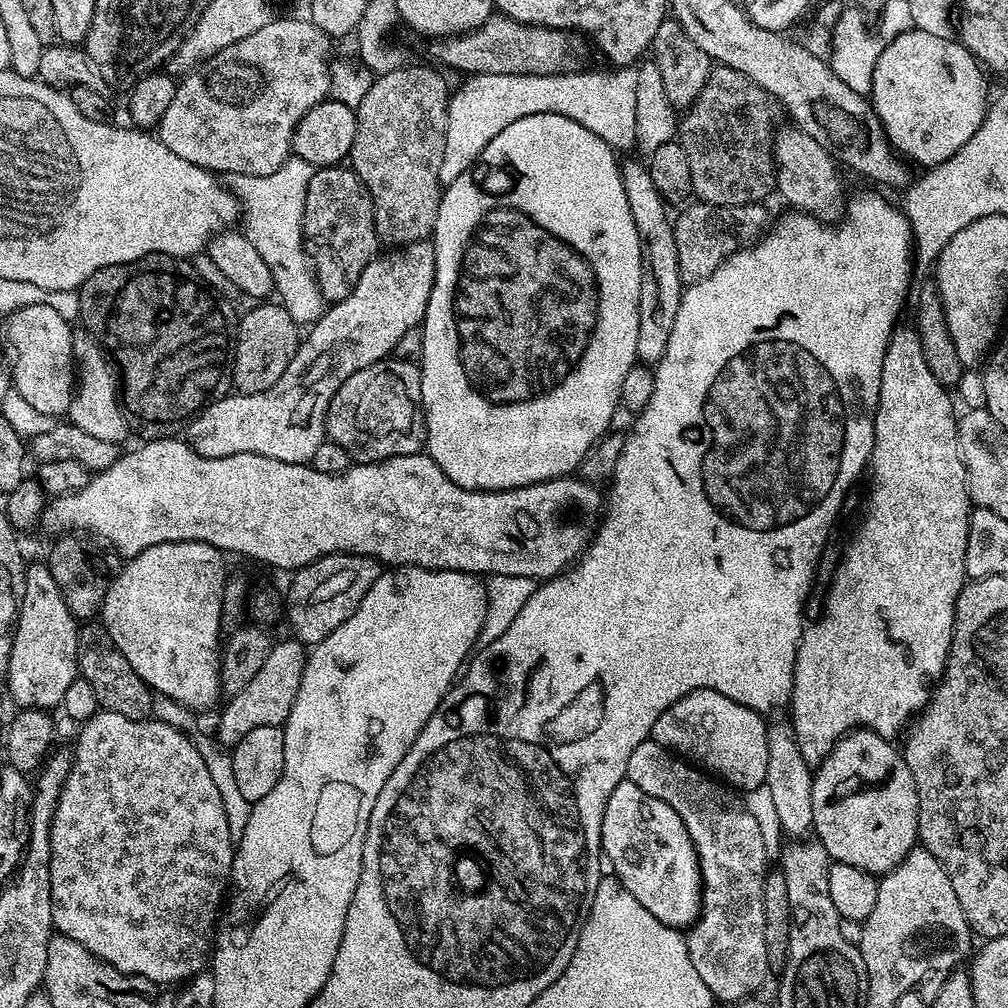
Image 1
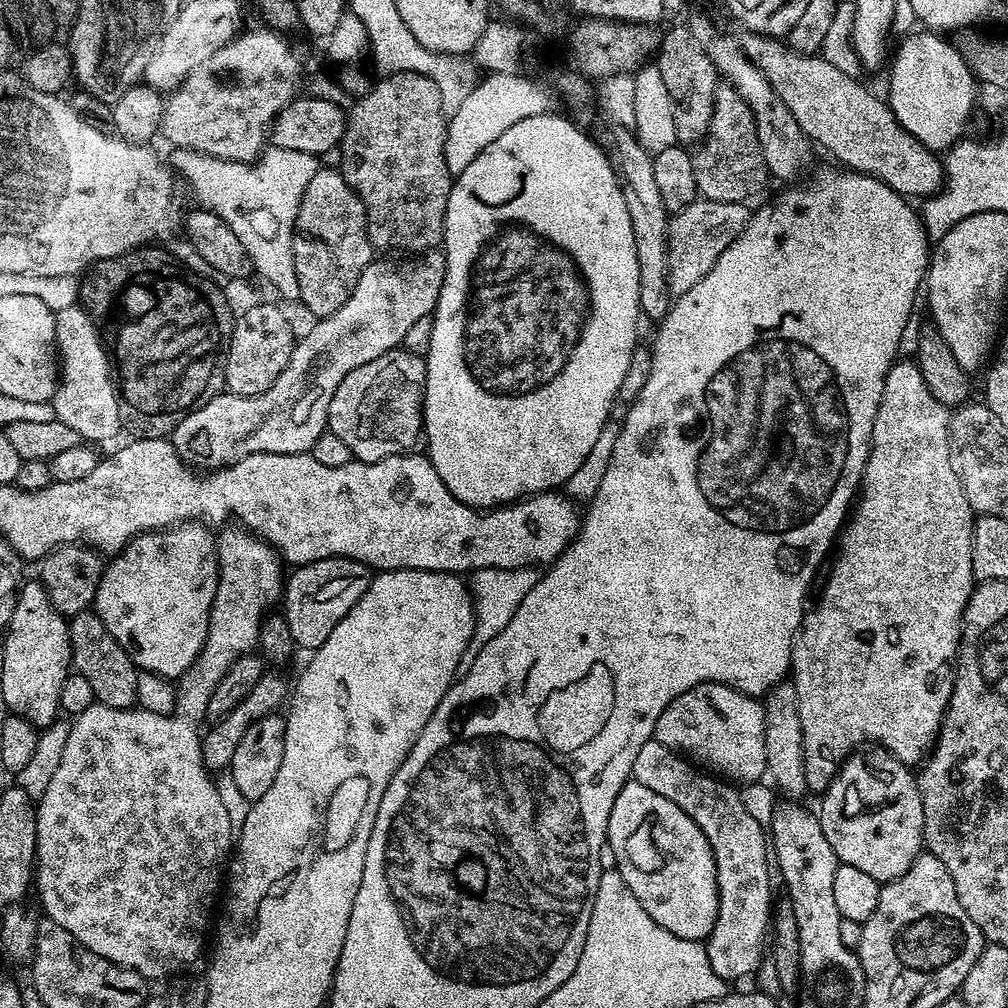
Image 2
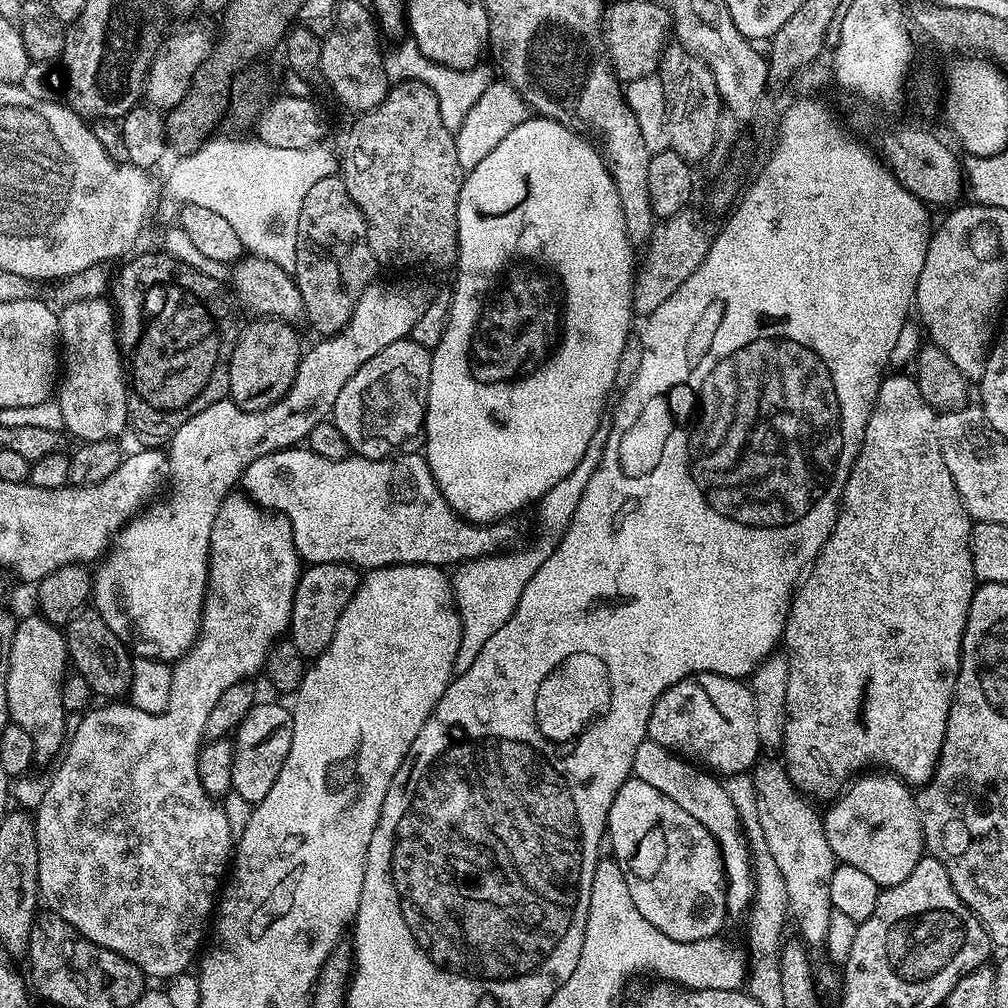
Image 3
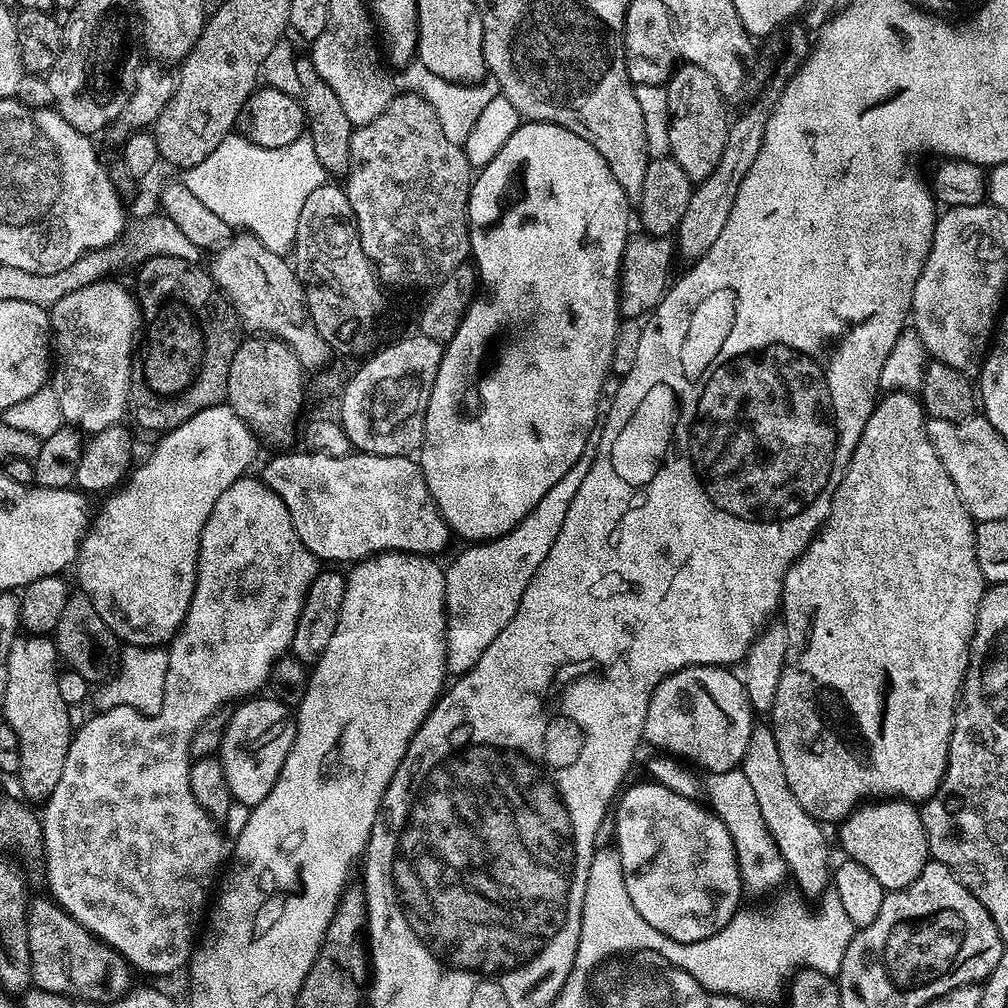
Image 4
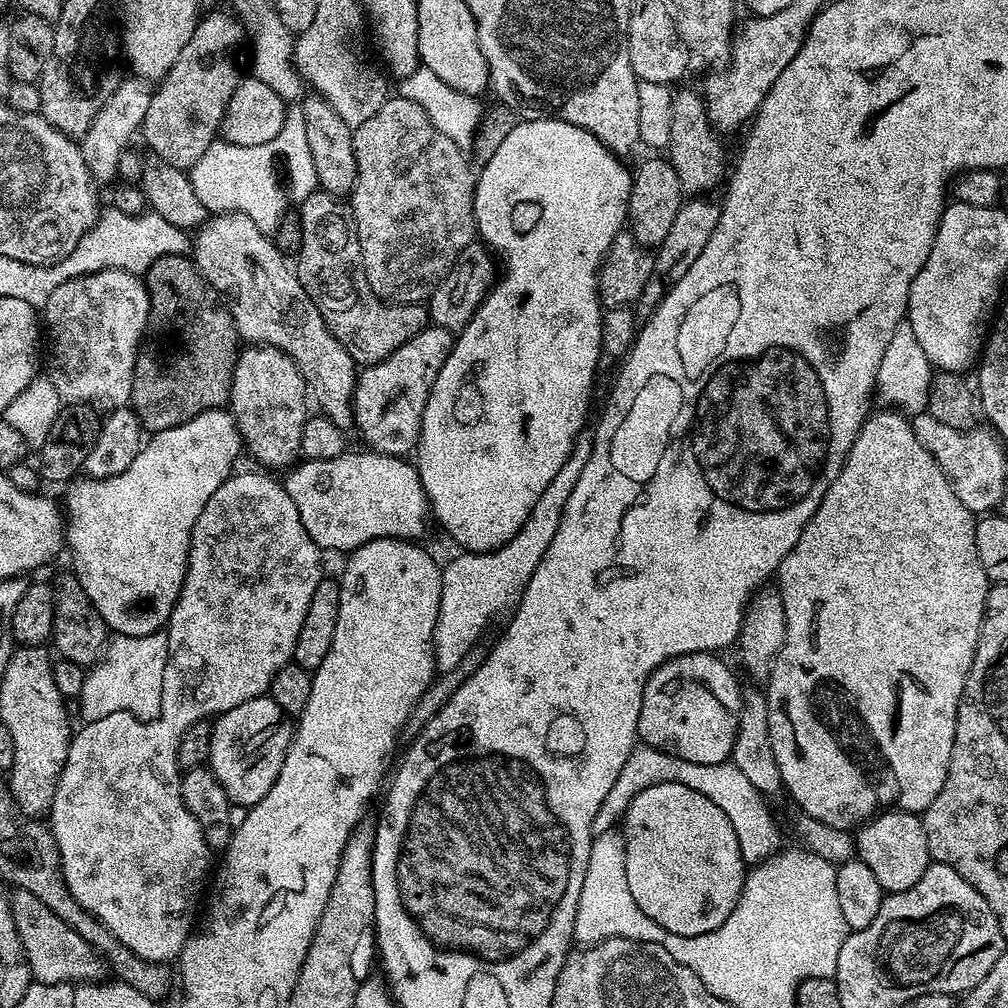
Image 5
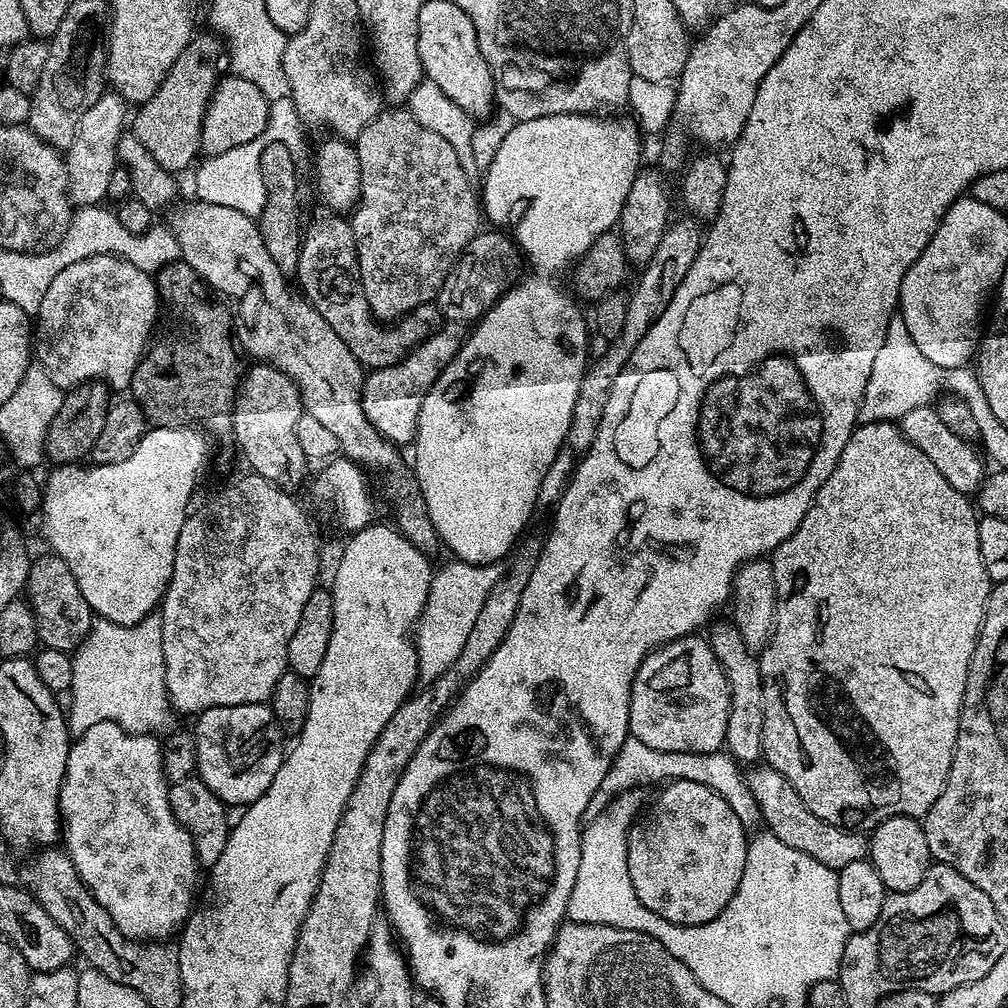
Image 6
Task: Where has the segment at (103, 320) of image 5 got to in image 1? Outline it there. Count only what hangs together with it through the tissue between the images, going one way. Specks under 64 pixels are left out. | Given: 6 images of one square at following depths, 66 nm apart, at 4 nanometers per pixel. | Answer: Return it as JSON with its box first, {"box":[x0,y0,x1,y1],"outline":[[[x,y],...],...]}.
{"box":[66,330,130,445],"outline":[[[80,330],[72,338],[72,359],[74,361],[74,391],[72,405],[66,413],[67,419],[74,426],[78,426],[78,430],[86,430],[86,434],[90,434],[93,438],[103,438],[106,442],[123,445],[124,439],[130,436],[128,416],[118,395],[117,373],[105,349],[96,343],[93,333]]]}

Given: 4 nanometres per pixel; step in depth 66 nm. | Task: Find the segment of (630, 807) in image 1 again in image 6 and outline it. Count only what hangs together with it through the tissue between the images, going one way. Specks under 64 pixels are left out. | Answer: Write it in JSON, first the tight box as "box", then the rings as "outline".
{"box":[626,780,750,924],"outline":[[[673,780],[663,785],[659,792],[660,797],[653,802],[652,809],[650,804],[643,813],[644,821],[633,823],[626,832],[630,882],[634,882],[642,906],[666,918],[668,924],[705,924],[718,918],[718,914],[726,910],[730,898],[734,898],[738,882],[742,882],[750,836],[744,833],[747,832],[745,824],[734,810],[730,810],[726,798],[706,786],[698,786],[698,782]]]}

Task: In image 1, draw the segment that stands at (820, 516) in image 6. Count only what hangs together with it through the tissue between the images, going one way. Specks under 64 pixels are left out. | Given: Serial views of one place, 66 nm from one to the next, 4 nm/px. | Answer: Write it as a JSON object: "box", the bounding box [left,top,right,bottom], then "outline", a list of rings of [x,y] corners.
{"box":[790,327,974,766],"outline":[[[897,327],[893,331],[886,354],[882,358],[882,382],[880,383],[880,397],[878,398],[878,406],[876,407],[876,425],[874,426],[874,446],[872,447],[872,458],[870,461],[870,472],[872,468],[872,497],[868,500],[868,513],[864,516],[864,521],[860,524],[860,529],[856,532],[856,537],[852,540],[852,545],[844,552],[844,557],[840,560],[840,565],[836,568],[836,573],[832,576],[832,585],[828,588],[828,601],[824,604],[824,613],[821,614],[820,620],[816,620],[807,625],[804,630],[804,637],[800,640],[800,645],[796,651],[796,665],[794,666],[794,682],[792,683],[792,699],[790,701],[790,723],[792,726],[792,733],[796,735],[798,742],[798,750],[802,750],[802,758],[806,758],[809,766],[819,766],[823,764],[824,759],[832,753],[832,747],[853,730],[871,730],[877,732],[879,736],[885,738],[896,738],[901,735],[909,727],[910,721],[917,714],[924,711],[924,707],[928,705],[928,700],[933,694],[939,679],[944,674],[944,667],[948,665],[948,651],[952,645],[952,631],[954,630],[954,622],[956,621],[956,603],[958,602],[958,594],[963,590],[966,577],[964,571],[966,570],[966,538],[968,537],[968,519],[972,517],[972,509],[974,507],[971,500],[968,498],[968,483],[966,482],[966,470],[964,463],[960,457],[960,447],[958,446],[958,434],[956,433],[956,426],[958,423],[957,413],[952,413],[953,397],[948,397],[949,389],[942,382],[938,382],[938,378],[934,378],[934,374],[930,371],[930,366],[926,366],[926,358],[922,356],[922,342],[920,341],[919,331],[915,327],[903,328]]]}

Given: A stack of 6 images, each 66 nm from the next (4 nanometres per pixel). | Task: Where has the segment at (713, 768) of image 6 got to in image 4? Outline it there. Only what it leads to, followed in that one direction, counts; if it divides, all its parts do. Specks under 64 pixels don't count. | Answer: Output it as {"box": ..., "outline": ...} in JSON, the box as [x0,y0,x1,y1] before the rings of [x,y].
{"box":[706,769,788,893],"outline":[[[740,769],[714,772],[707,777],[706,796],[712,799],[714,810],[721,820],[727,824],[736,844],[736,857],[740,862],[740,881],[745,893],[768,892],[787,881],[788,864],[781,858],[781,852],[774,842],[773,834],[762,816],[762,806],[750,786],[750,778]]]}

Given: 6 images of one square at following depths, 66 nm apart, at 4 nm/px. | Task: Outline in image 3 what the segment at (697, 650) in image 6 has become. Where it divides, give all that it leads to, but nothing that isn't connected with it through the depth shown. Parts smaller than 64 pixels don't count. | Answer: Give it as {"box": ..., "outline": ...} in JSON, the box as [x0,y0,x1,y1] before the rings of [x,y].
{"box":[648,672,762,777],"outline":[[[699,672],[682,678],[682,682],[670,686],[656,699],[648,723],[648,739],[658,742],[658,746],[666,746],[686,760],[699,762],[707,771],[721,777],[747,773],[762,756],[758,738],[758,714],[754,710],[752,689],[743,679],[735,676]]]}

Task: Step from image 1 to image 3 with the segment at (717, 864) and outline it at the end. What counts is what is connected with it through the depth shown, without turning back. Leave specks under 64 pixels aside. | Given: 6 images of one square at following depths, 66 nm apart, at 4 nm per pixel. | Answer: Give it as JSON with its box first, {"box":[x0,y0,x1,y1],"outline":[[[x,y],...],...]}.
{"box":[632,739,755,917],"outline":[[[650,739],[644,740],[642,746],[638,746],[638,754],[634,754],[632,776],[646,782],[646,786],[654,786],[658,794],[666,794],[670,802],[678,802],[678,806],[682,806],[686,814],[698,818],[698,822],[702,822],[702,826],[710,830],[710,834],[718,842],[720,857],[724,863],[724,881],[728,884],[726,906],[729,917],[743,917],[755,898],[753,857],[748,837],[744,835],[740,815],[734,802],[730,802],[727,787],[713,773],[697,766],[693,761],[684,759],[683,756],[676,755],[666,746],[658,746],[658,742]]]}

